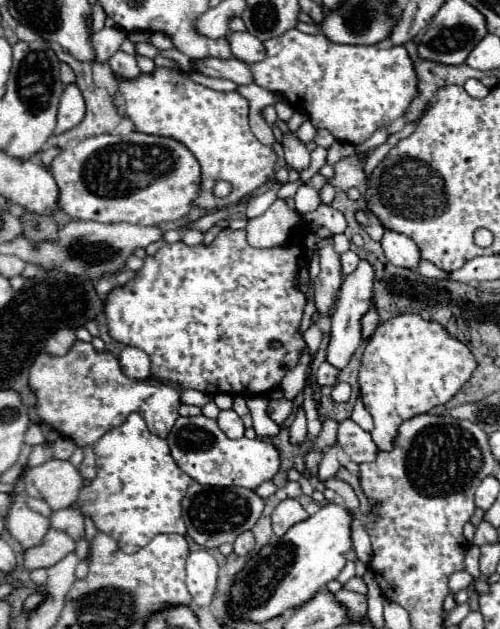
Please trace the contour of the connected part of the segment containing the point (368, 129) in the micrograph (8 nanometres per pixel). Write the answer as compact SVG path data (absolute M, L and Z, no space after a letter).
M295 28L265 42L265 50L267 56L261 62L251 64L255 84L281 94L297 112L307 114L315 128L329 130L339 142L349 142L353 146L363 144L375 130L401 118L417 94L417 78L405 46L343 46L331 42L323 34L303 34Z

